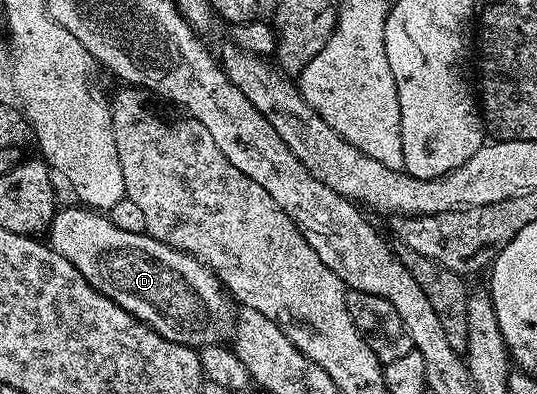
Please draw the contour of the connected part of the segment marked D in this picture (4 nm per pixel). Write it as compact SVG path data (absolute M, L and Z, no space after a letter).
M78 204L73 205L67 210L59 209L55 213L54 219L50 221L48 245L56 252L60 252L64 260L72 263L76 272L80 272L80 276L84 276L84 280L88 280L88 284L92 284L96 292L108 296L108 300L124 308L124 312L136 316L136 320L140 320L169 342L201 348L206 345L225 343L231 337L231 299L218 277L203 262L196 260L191 254L180 252L150 237L147 233L124 232L116 228L116 224L112 224L105 213L83 208Z

